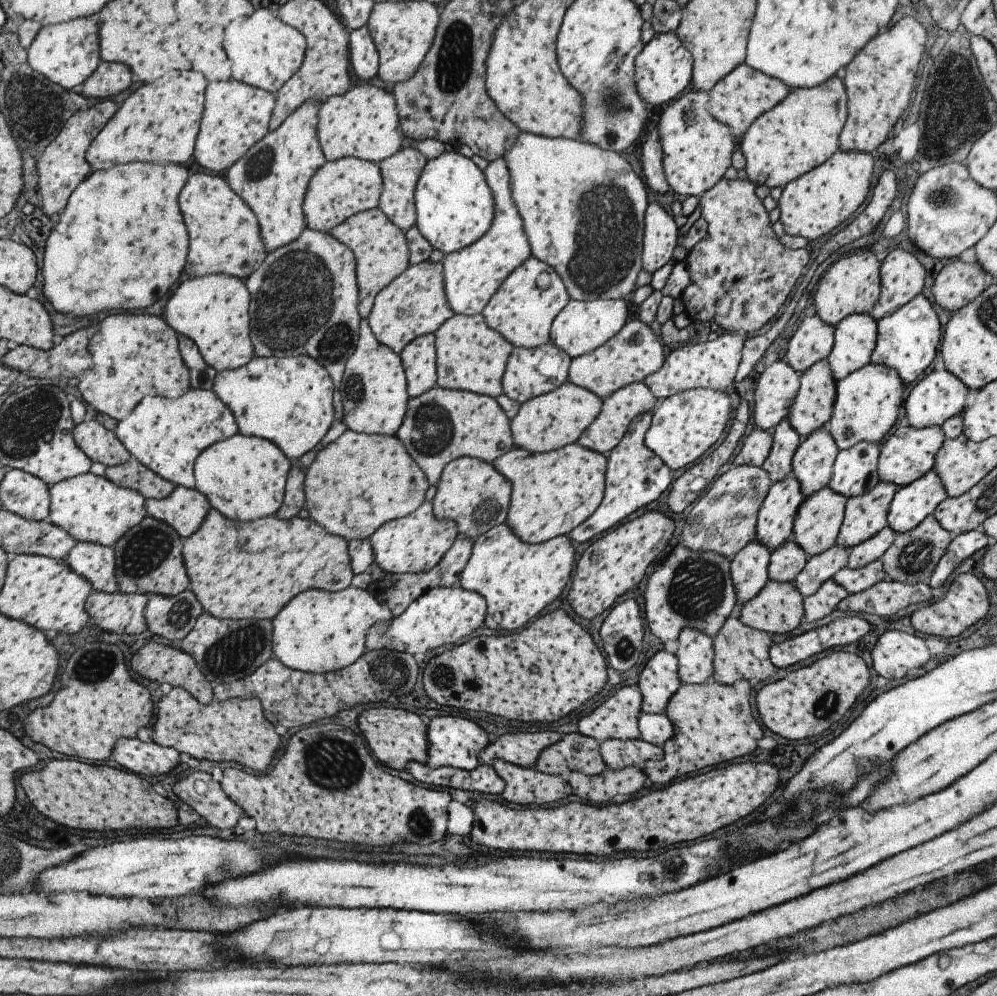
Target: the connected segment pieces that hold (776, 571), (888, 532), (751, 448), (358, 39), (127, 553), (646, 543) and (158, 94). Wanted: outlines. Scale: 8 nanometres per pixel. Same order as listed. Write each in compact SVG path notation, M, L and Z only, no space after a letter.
M790 538L771 552L767 568L770 580L794 582L807 560L808 556L802 547Z
M886 525L878 534L861 542L858 546L853 546L849 551L849 563L847 566L859 569L880 559L896 540L897 534L893 528Z
M755 428L744 440L742 450L734 458L733 465L754 465L758 468L764 464L773 445L772 431Z
M364 25L349 34L351 68L362 80L370 80L379 74L379 52L369 28Z
M146 516L140 524L130 528L113 546L120 592L173 597L190 588L183 561L183 541L174 528L152 516Z
M649 511L630 522L624 522L616 530L592 542L576 564L573 586L568 594L568 602L574 612L590 620L608 610L616 603L614 600L618 596L626 594L636 582L644 578L646 568L656 560L658 554L664 552L672 534L674 534L674 522L664 514Z
M168 72L152 84L142 84L124 100L88 147L85 157L92 170L132 161L188 164L204 112L204 88L206 78L200 72Z

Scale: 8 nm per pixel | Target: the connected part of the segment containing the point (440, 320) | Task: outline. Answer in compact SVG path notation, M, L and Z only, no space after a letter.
M423 261L410 265L378 293L367 319L376 338L400 355L411 340L434 334L454 315L455 312L449 307L445 294L442 262Z

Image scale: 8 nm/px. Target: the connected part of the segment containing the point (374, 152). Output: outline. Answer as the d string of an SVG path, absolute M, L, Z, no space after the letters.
M358 84L358 86L350 87L348 92L341 95L332 95L319 106L317 137L327 161L335 161L342 157L356 157L379 163L402 149L402 140L406 136L401 129L393 92L371 84Z

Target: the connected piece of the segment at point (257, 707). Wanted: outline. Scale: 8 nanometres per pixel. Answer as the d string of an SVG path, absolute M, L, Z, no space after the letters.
M173 687L169 694L162 696L152 729L155 743L175 748L180 754L188 753L195 759L216 762L232 760L258 772L266 770L274 760L281 737L281 730L265 717L258 697L213 700L209 705L203 705L182 687Z

